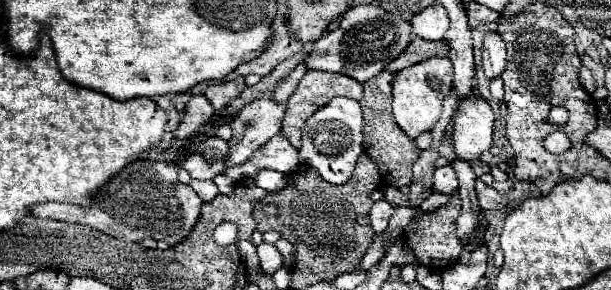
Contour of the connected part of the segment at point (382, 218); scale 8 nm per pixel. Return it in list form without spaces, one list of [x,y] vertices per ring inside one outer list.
[[[380,199],[376,205],[372,205],[372,209],[370,209],[370,221],[372,221],[372,227],[374,227],[376,233],[386,231],[392,211],[394,211],[394,207],[386,199]]]

